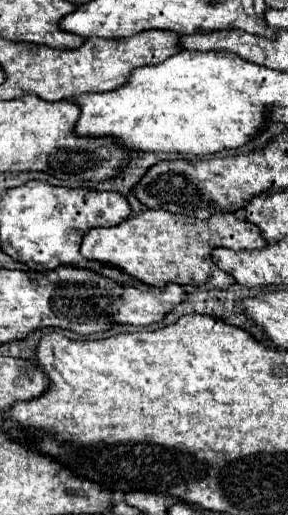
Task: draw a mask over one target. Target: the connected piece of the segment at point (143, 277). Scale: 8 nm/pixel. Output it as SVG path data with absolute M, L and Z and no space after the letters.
M144 210L136 216L126 218L118 226L90 228L84 234L80 252L88 260L126 270L126 274L148 286L162 288L168 282L174 282L180 286L224 290L234 284L234 278L230 278L230 274L212 264L210 252L218 246L234 250L252 250L264 248L266 242L262 240L258 226L238 220L232 212L220 212L208 220L198 220L166 210Z

